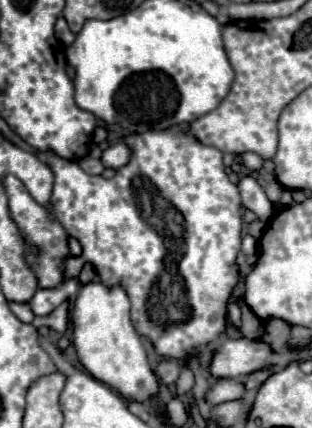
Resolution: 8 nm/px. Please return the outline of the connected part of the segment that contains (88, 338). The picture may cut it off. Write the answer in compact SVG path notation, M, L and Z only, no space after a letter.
M102 281L82 285L72 307L72 327L78 359L92 377L118 389L120 395L138 401L158 391L158 379L150 369L142 339L130 321L130 299L122 285L108 287Z

